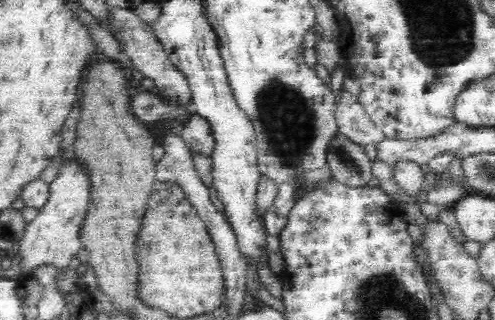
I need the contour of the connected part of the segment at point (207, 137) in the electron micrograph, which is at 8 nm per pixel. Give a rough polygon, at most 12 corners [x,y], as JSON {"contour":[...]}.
{"contour":[[194,112],[181,138],[192,154],[212,156],[209,123]]}

